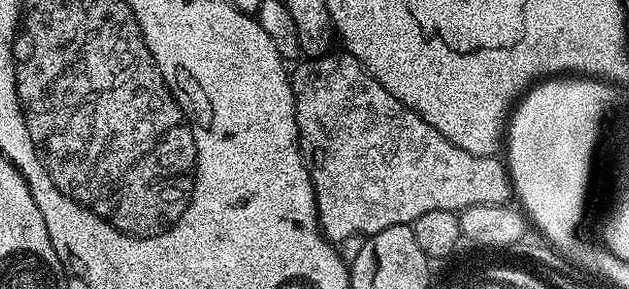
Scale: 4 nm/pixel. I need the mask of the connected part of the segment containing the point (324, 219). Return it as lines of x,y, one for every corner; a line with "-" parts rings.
330,52
324,58
298,61
296,63
296,66
298,65
297,71
294,69
291,74
301,152
305,155
305,164
309,168
309,175
313,181
317,223
321,225
322,234
330,242
338,244
347,236
355,236
356,234
368,236
375,232
383,232
383,228
407,226
415,220
419,220
419,216
423,216
427,212
435,212
436,210
460,212
472,206
503,206
510,201
509,174
505,171
506,163
504,161
501,163
500,157
488,158
487,156
475,156
471,152
463,152
463,148
451,144
451,140
447,140
447,136
443,136
435,128
431,128
431,124
427,124
427,120
420,118
411,108
407,108
407,104
403,104
395,96
391,96
391,92
387,92
387,88
383,88
383,84
379,84
379,80
375,80
375,76
371,76
365,71
365,66
355,55
348,52
337,53

